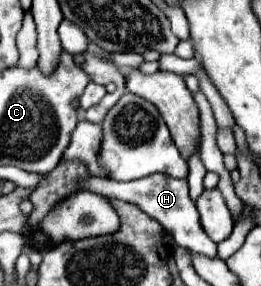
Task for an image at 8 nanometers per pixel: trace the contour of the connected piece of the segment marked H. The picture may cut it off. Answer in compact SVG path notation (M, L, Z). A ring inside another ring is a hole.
M151 175L151 177L145 177L145 179L123 182L91 176L89 179L83 180L81 186L83 189L101 194L107 198L117 198L121 201L127 201L127 203L135 203L149 217L159 221L163 225L163 229L173 237L173 241L179 247L185 247L187 251L193 251L193 253L199 253L199 255L211 257L211 259L217 257L217 245L205 235L205 231L201 231L197 207L189 199L185 179L173 179L173 177L167 177L167 175Z

